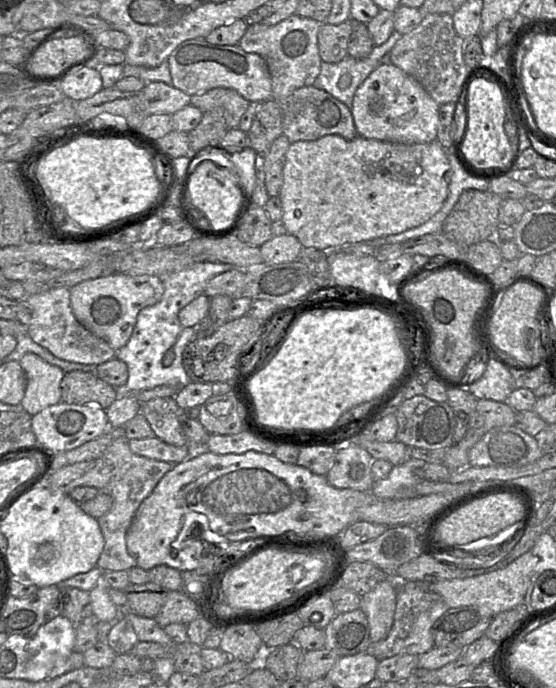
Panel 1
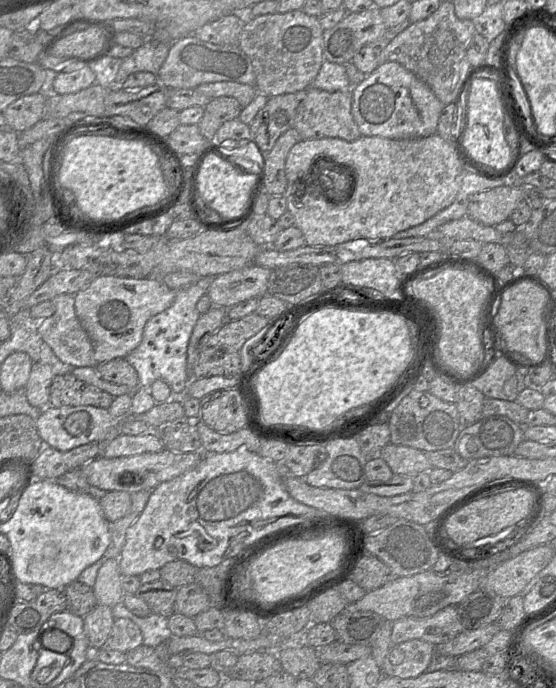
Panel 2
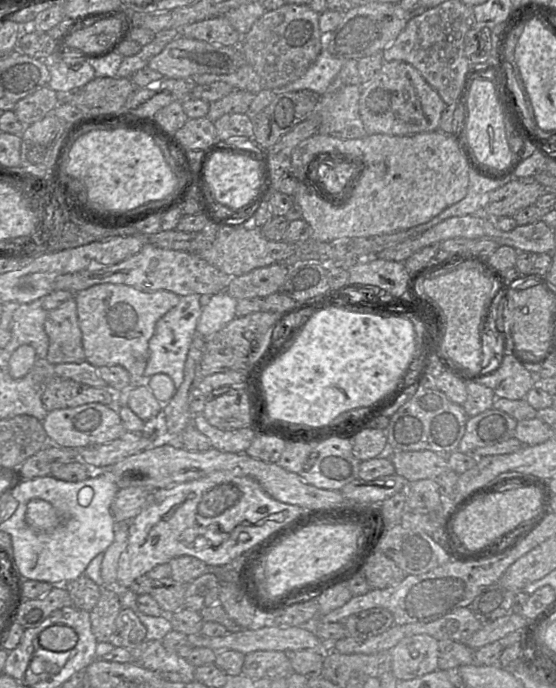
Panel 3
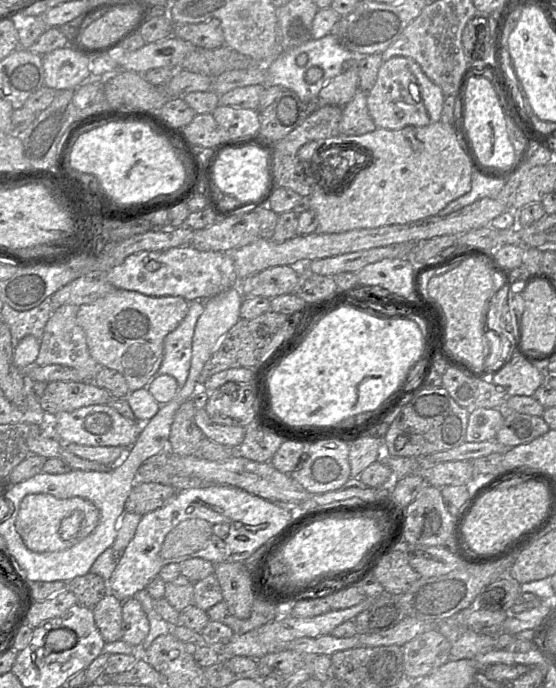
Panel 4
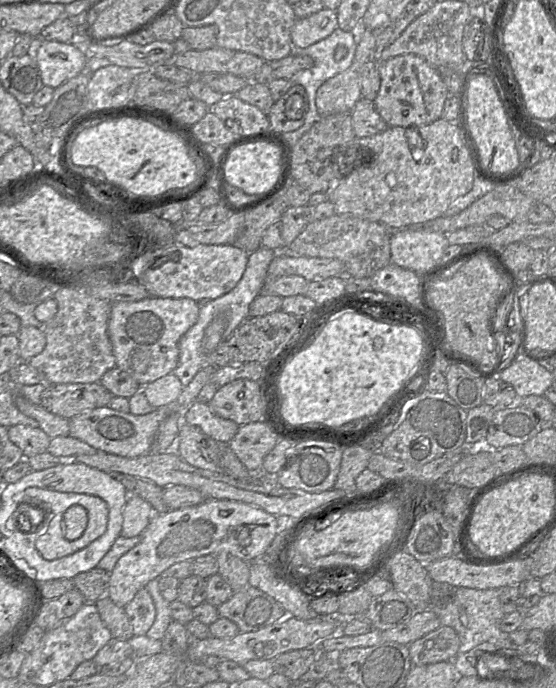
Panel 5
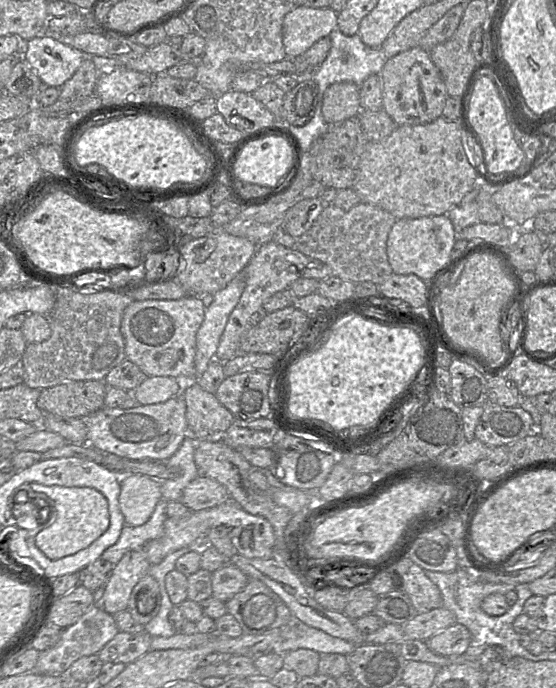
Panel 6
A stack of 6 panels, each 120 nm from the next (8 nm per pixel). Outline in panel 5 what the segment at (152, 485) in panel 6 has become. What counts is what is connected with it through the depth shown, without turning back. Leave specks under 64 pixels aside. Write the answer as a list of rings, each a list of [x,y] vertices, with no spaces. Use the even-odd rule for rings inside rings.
[[[130,495],[123,508],[123,525],[121,536],[133,538],[140,536],[147,528],[153,517],[152,506],[137,495]]]

